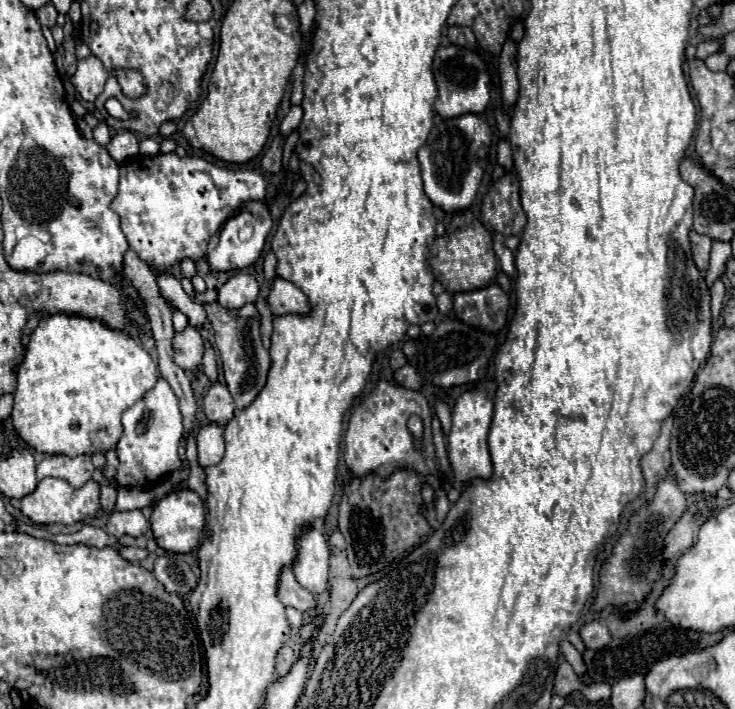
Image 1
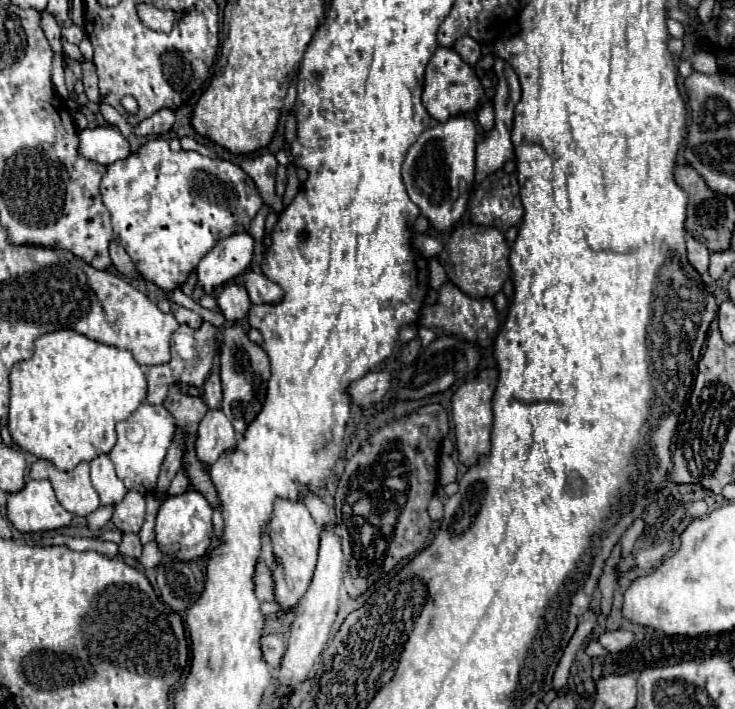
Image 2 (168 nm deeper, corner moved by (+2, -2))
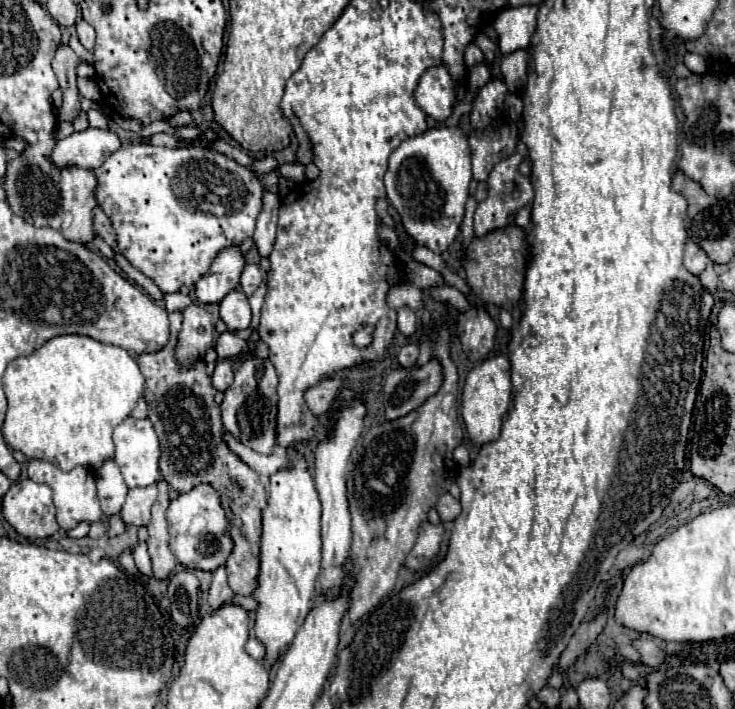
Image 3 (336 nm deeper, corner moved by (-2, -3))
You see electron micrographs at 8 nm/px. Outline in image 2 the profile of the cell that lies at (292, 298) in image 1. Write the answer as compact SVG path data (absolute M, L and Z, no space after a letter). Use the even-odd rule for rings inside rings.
M254 271L244 273L244 287L252 303L278 303L284 295L276 283L272 283L266 275Z

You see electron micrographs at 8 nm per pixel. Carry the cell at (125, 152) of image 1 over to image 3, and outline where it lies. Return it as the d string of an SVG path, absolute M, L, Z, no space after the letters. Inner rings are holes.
M88 128L84 132L74 132L64 140L58 140L52 162L62 166L82 166L82 168L98 168L102 162L120 148L120 138L112 130L100 130L100 128Z

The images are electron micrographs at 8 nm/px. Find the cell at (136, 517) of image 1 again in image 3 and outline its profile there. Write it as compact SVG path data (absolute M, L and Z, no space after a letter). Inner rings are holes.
M156 484L148 488L132 488L128 492L124 508L120 510L120 518L128 526L148 526L150 508L154 500L156 500Z

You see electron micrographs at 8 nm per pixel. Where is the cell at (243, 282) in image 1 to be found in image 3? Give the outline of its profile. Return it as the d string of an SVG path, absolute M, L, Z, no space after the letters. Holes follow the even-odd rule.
M238 288L228 292L226 298L220 302L220 318L226 322L228 330L246 330L252 320L248 296L242 294L242 290Z

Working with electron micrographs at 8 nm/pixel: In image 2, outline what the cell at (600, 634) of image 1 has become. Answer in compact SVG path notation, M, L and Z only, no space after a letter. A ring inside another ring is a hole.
M618 629L618 631L612 631L612 633L604 633L600 635L598 639L608 651L626 651L632 647L632 641L634 641L634 633L632 631L624 631L624 629Z

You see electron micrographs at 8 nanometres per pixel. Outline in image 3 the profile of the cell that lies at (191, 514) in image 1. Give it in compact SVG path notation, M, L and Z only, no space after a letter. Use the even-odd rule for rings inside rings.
M198 484L186 494L174 498L168 506L168 530L170 530L170 550L180 564L194 570L216 570L226 562L232 540L228 536L228 520L220 506L220 498L210 484Z

